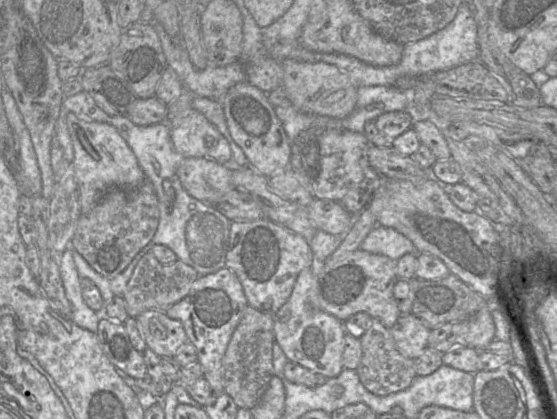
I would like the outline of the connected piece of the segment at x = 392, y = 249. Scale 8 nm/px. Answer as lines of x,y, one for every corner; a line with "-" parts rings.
384,226
373,228
360,245
365,251
385,255
393,260
398,260
407,253
415,253
412,241
399,231

